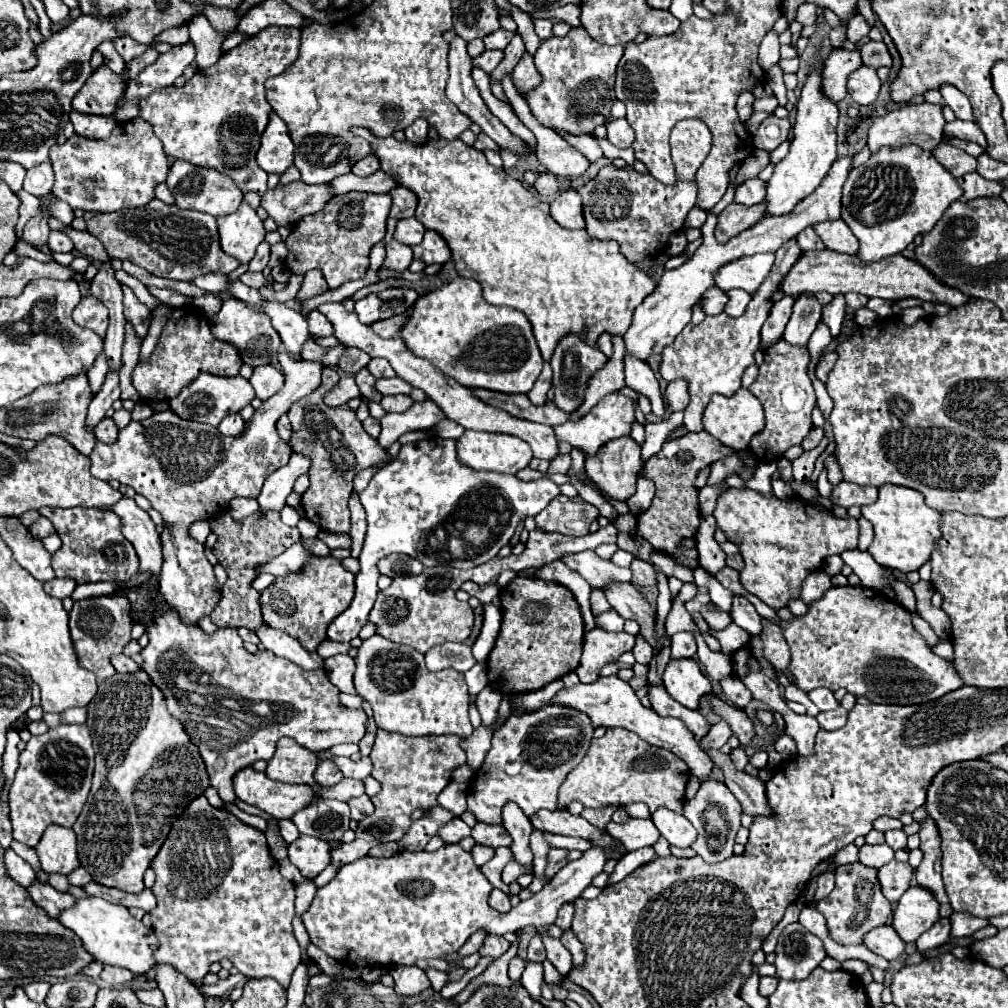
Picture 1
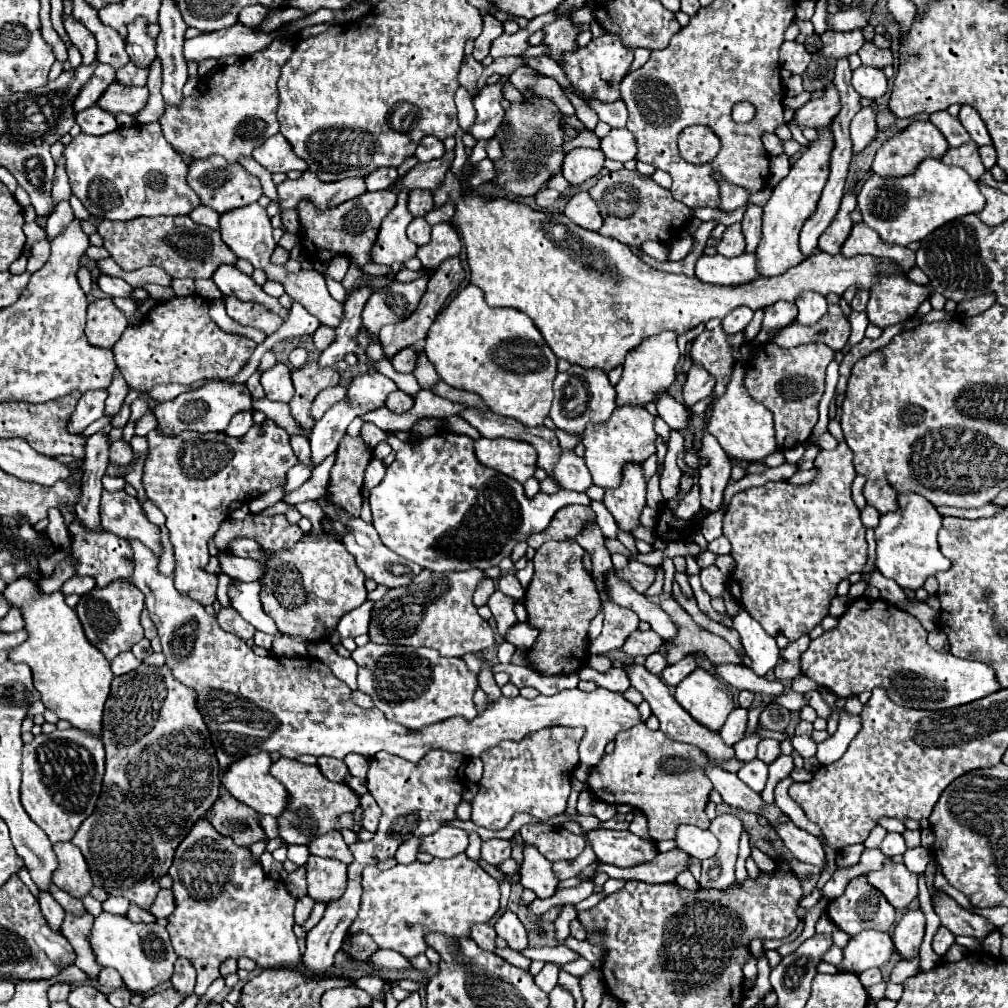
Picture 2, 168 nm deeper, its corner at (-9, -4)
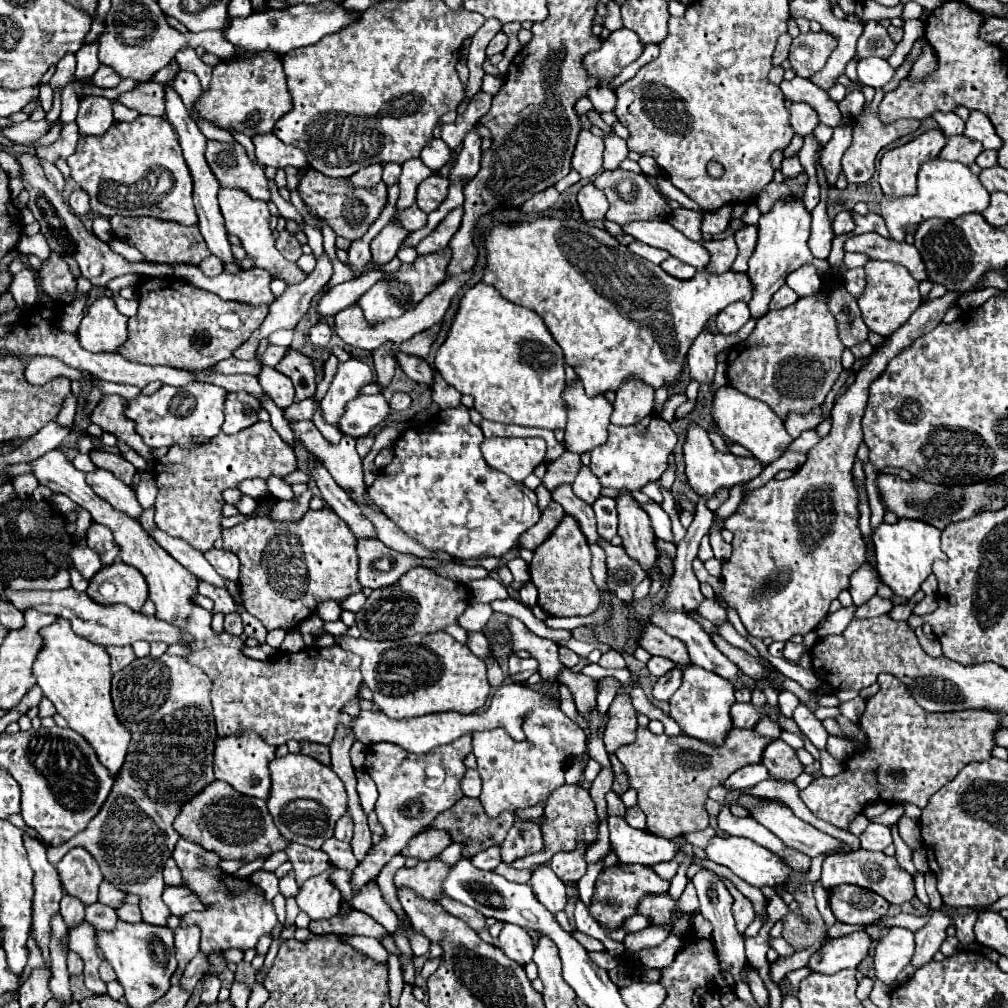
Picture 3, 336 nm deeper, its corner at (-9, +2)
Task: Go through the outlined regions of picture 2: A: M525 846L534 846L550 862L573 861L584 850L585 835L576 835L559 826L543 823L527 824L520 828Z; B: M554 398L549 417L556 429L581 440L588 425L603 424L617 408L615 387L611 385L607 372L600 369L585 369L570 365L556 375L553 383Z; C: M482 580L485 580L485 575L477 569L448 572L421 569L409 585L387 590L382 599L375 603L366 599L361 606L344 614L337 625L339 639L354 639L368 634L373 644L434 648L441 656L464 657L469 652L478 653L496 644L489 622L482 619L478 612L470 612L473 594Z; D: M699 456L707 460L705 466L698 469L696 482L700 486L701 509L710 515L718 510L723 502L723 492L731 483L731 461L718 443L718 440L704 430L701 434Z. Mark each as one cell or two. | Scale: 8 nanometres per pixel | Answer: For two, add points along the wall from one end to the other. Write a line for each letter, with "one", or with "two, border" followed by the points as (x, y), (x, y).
A: one
B: one
C: two, border (374, 603), (369, 617), (368, 633)
D: one

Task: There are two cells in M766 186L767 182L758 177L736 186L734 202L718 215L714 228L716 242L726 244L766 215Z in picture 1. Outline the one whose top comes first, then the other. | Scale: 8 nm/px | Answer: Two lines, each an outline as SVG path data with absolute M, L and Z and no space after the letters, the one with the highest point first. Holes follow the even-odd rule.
M748 178L748 181L741 182L736 186L734 202L744 206L753 206L764 202L766 198L767 182L761 178Z
M730 202L718 215L714 237L719 244L726 244L737 234L749 229L766 215L766 203L744 206L738 202Z

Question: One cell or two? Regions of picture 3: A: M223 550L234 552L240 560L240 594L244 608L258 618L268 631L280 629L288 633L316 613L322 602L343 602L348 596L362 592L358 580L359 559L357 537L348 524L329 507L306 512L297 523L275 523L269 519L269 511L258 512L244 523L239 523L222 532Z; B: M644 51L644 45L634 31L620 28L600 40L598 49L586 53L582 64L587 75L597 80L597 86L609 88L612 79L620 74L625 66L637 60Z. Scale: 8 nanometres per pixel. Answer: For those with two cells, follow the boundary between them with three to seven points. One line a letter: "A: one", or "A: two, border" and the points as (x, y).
A: one
B: one

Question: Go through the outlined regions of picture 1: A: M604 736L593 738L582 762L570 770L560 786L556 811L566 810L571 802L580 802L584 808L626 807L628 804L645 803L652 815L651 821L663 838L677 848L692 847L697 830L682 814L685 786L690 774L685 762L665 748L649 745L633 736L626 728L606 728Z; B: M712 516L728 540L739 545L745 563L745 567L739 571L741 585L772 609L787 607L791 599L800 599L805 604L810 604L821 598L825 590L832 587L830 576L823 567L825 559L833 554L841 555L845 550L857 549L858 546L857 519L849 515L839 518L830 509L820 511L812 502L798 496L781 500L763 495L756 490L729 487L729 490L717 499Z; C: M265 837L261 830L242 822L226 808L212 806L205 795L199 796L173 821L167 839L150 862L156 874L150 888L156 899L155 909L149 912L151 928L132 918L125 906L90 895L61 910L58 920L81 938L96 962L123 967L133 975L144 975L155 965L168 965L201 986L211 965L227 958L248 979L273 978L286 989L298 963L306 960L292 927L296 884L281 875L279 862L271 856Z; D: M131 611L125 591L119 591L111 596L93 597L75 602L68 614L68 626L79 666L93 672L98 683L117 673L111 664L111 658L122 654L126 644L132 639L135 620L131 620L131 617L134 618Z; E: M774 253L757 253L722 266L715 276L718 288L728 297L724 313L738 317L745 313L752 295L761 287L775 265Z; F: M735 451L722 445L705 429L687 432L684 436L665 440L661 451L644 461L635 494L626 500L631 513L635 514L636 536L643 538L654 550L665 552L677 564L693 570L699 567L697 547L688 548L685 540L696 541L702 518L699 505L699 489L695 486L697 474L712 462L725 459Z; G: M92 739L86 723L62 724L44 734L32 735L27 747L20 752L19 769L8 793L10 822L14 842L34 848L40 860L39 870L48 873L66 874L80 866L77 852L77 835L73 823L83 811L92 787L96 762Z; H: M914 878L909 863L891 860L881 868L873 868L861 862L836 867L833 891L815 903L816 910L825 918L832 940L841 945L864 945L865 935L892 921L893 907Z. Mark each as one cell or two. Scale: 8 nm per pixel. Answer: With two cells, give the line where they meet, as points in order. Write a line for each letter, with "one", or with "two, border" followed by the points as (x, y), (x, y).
A: two, border (652, 812), (665, 805), (681, 813)
B: two, border (822, 567), (813, 569), (802, 580), (798, 592), (799, 598)
C: two, border (151, 928), (157, 941), (157, 945), (152, 952), (156, 964)
D: one
E: two, border (726, 293), (732, 288), (739, 287), (751, 295)
F: two, border (640, 477), (648, 478), (653, 483), (654, 493), (649, 505), (635, 516)
G: two, border (71, 827), (51, 824), (40, 836), (34, 847)
H: two, border (878, 868), (877, 880), (881, 893), (891, 903)

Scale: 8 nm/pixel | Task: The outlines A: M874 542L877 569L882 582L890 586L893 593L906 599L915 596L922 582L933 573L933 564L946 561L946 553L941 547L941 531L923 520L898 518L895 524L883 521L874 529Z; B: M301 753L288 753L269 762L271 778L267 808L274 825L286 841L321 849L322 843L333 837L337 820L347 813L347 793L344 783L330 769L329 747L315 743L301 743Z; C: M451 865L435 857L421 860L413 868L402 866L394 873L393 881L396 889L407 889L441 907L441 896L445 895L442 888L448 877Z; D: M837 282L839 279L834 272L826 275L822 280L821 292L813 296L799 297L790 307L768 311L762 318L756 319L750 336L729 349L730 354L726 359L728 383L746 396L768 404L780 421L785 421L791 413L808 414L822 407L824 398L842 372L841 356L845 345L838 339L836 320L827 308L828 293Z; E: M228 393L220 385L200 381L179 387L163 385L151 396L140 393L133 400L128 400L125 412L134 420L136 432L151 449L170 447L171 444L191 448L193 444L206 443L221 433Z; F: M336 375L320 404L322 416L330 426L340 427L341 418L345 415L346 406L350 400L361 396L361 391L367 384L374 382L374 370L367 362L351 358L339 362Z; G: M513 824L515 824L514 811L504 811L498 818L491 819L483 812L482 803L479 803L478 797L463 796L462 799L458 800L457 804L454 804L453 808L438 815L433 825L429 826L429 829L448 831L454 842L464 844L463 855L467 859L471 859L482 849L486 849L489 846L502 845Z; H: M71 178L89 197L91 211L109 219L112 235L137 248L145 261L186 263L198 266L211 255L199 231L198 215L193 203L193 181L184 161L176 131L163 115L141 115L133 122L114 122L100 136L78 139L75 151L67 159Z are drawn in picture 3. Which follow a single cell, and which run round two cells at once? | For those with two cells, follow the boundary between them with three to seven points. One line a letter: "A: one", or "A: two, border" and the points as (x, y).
A: one
B: two, border (300, 753), (309, 755), (328, 767)
C: one
D: one
E: one
F: one
G: one
H: two, border (108, 218), (115, 214), (125, 216), (148, 215), (170, 219), (179, 223), (196, 223)

